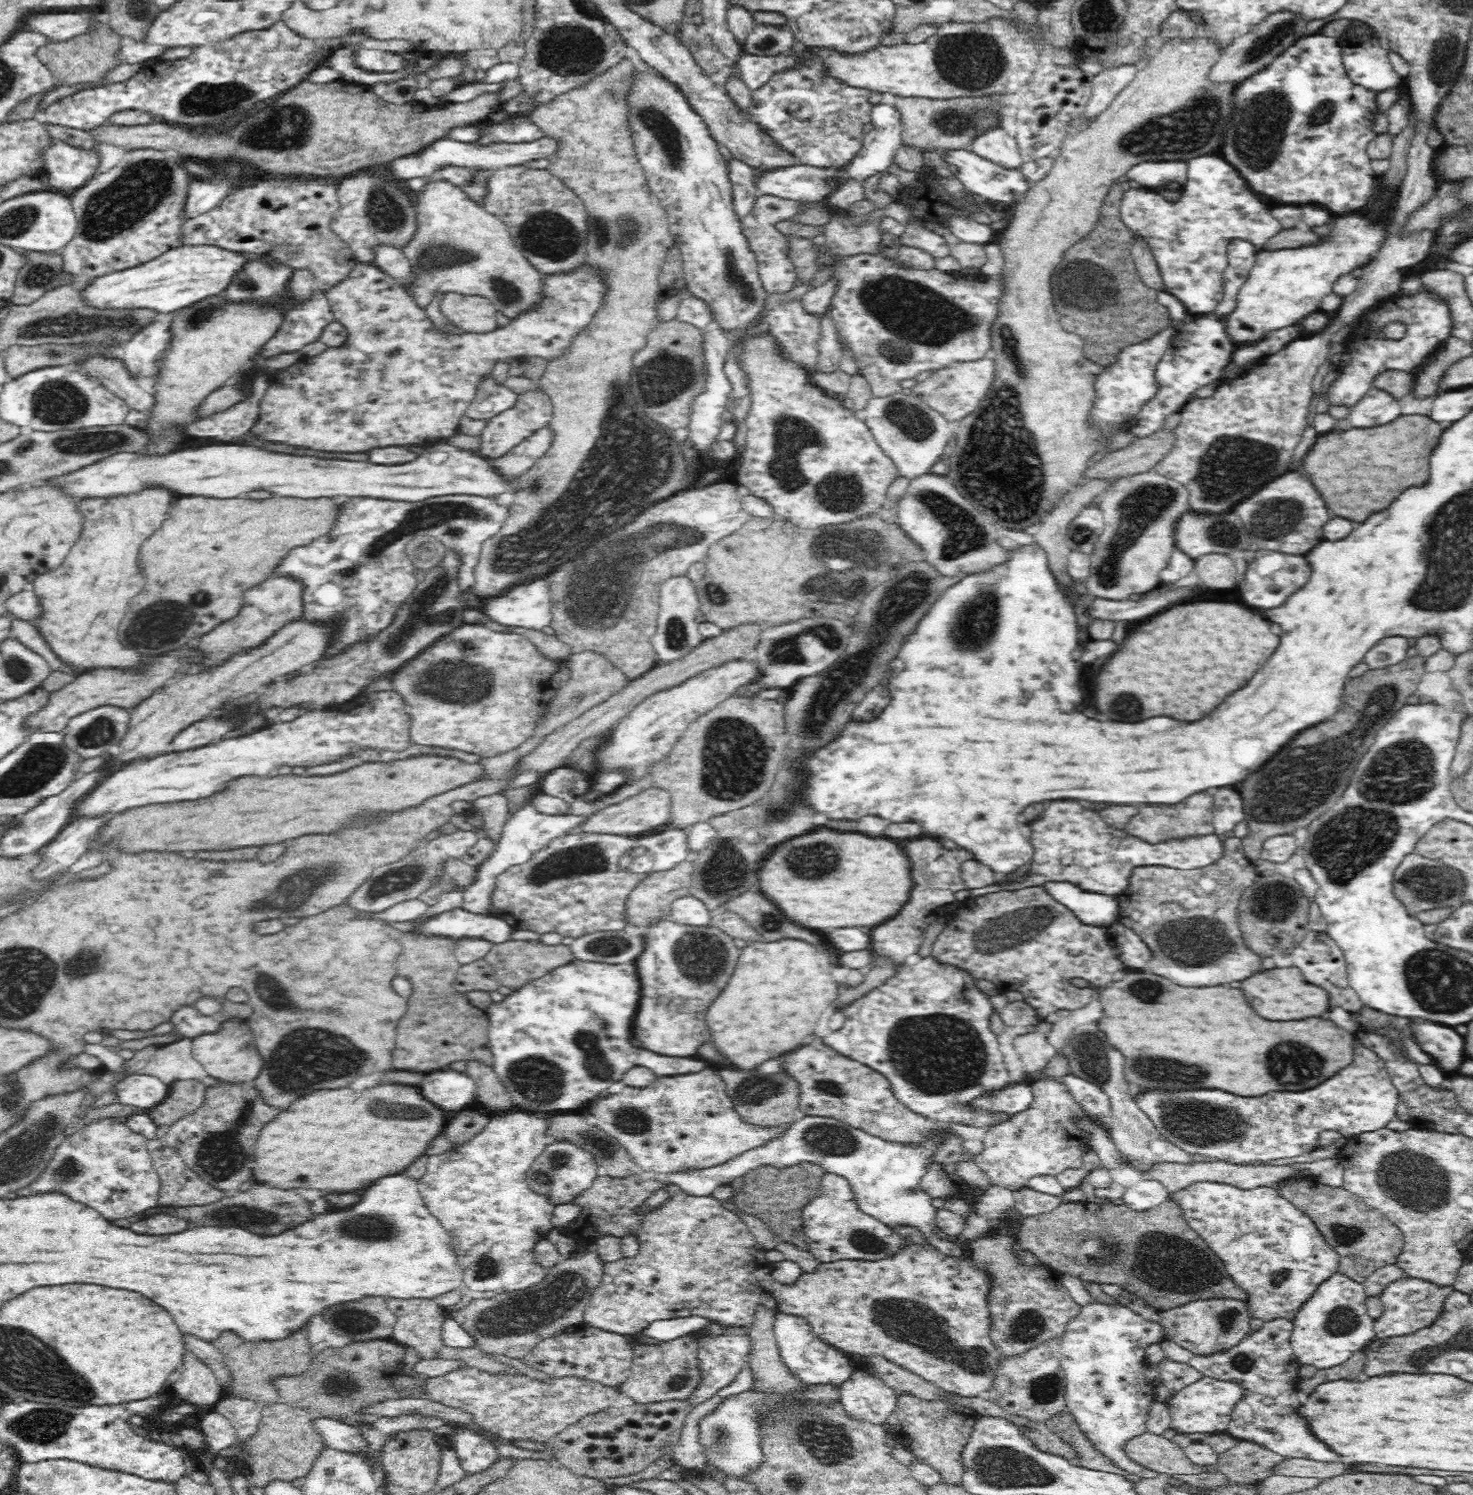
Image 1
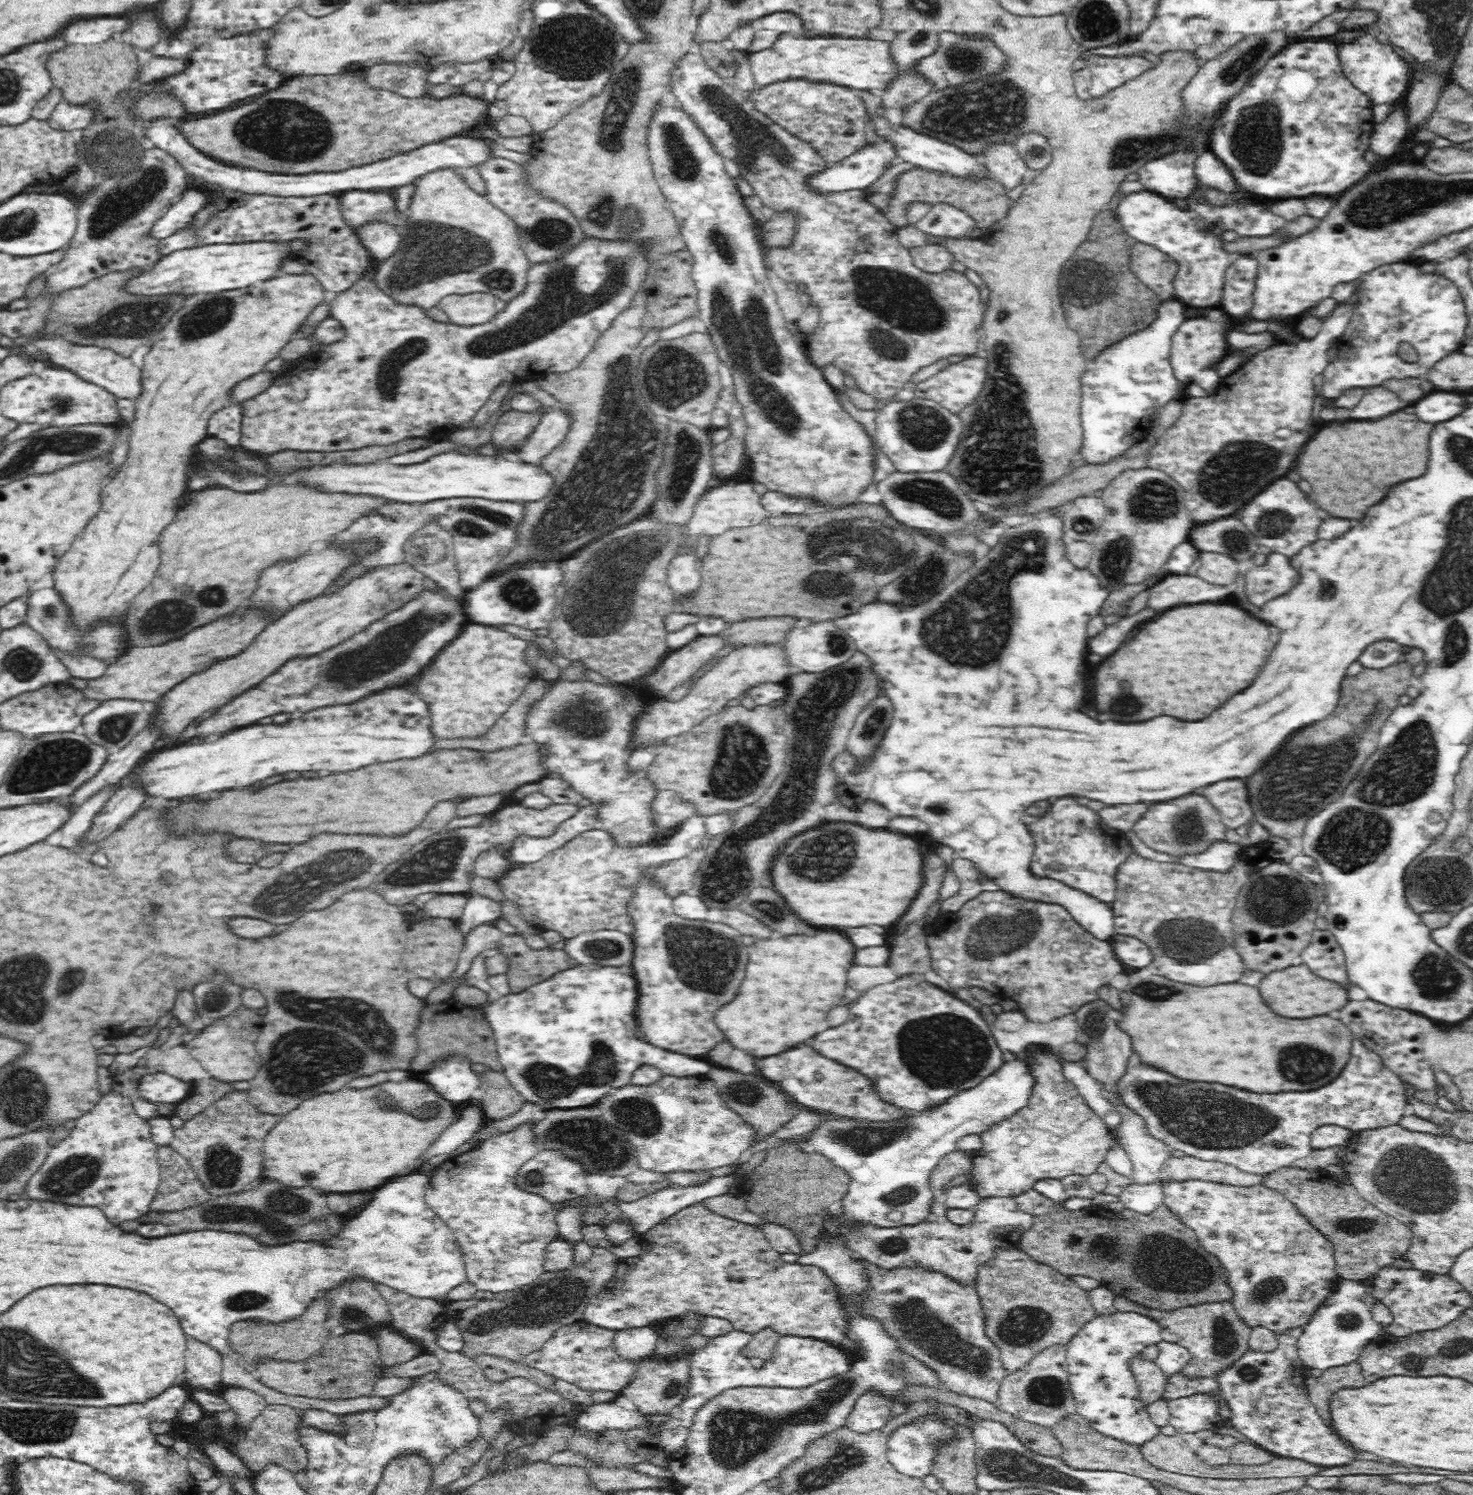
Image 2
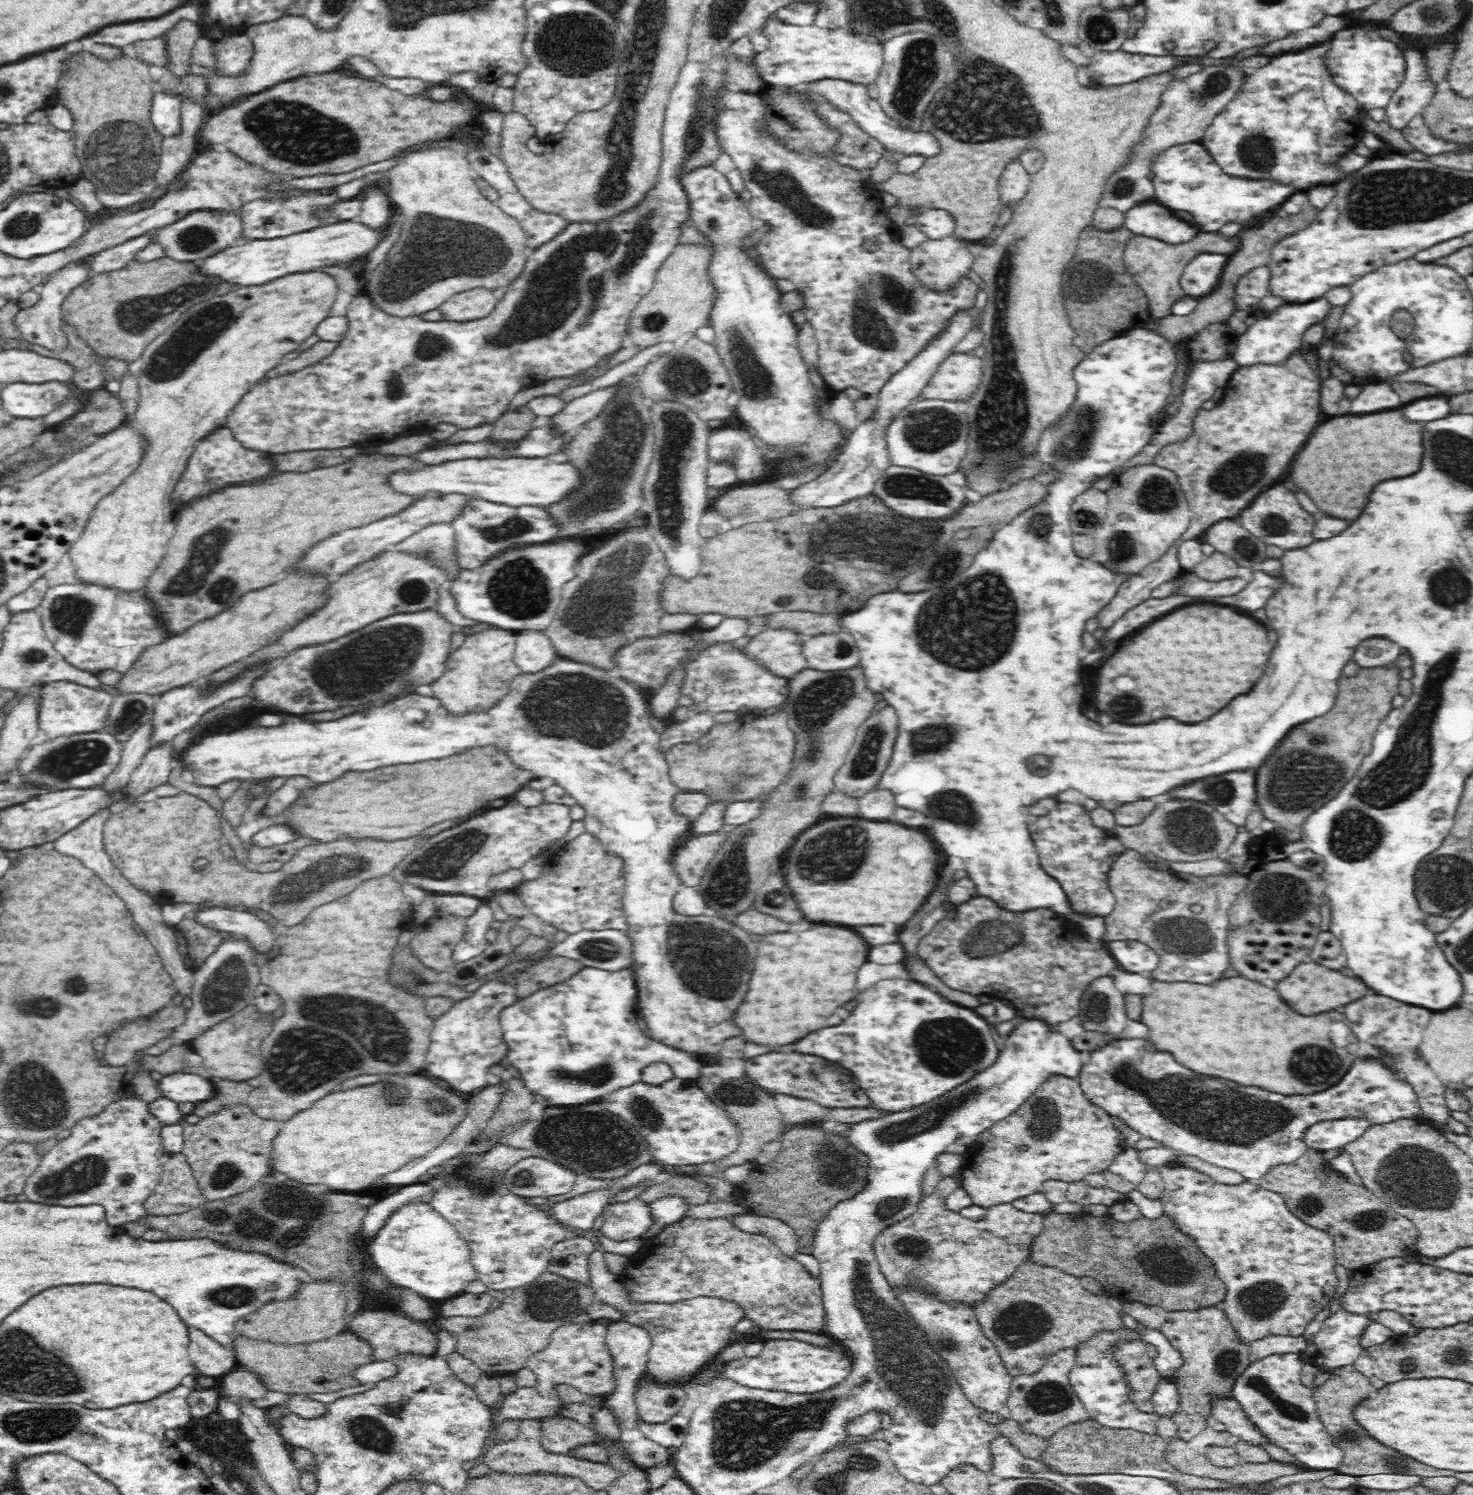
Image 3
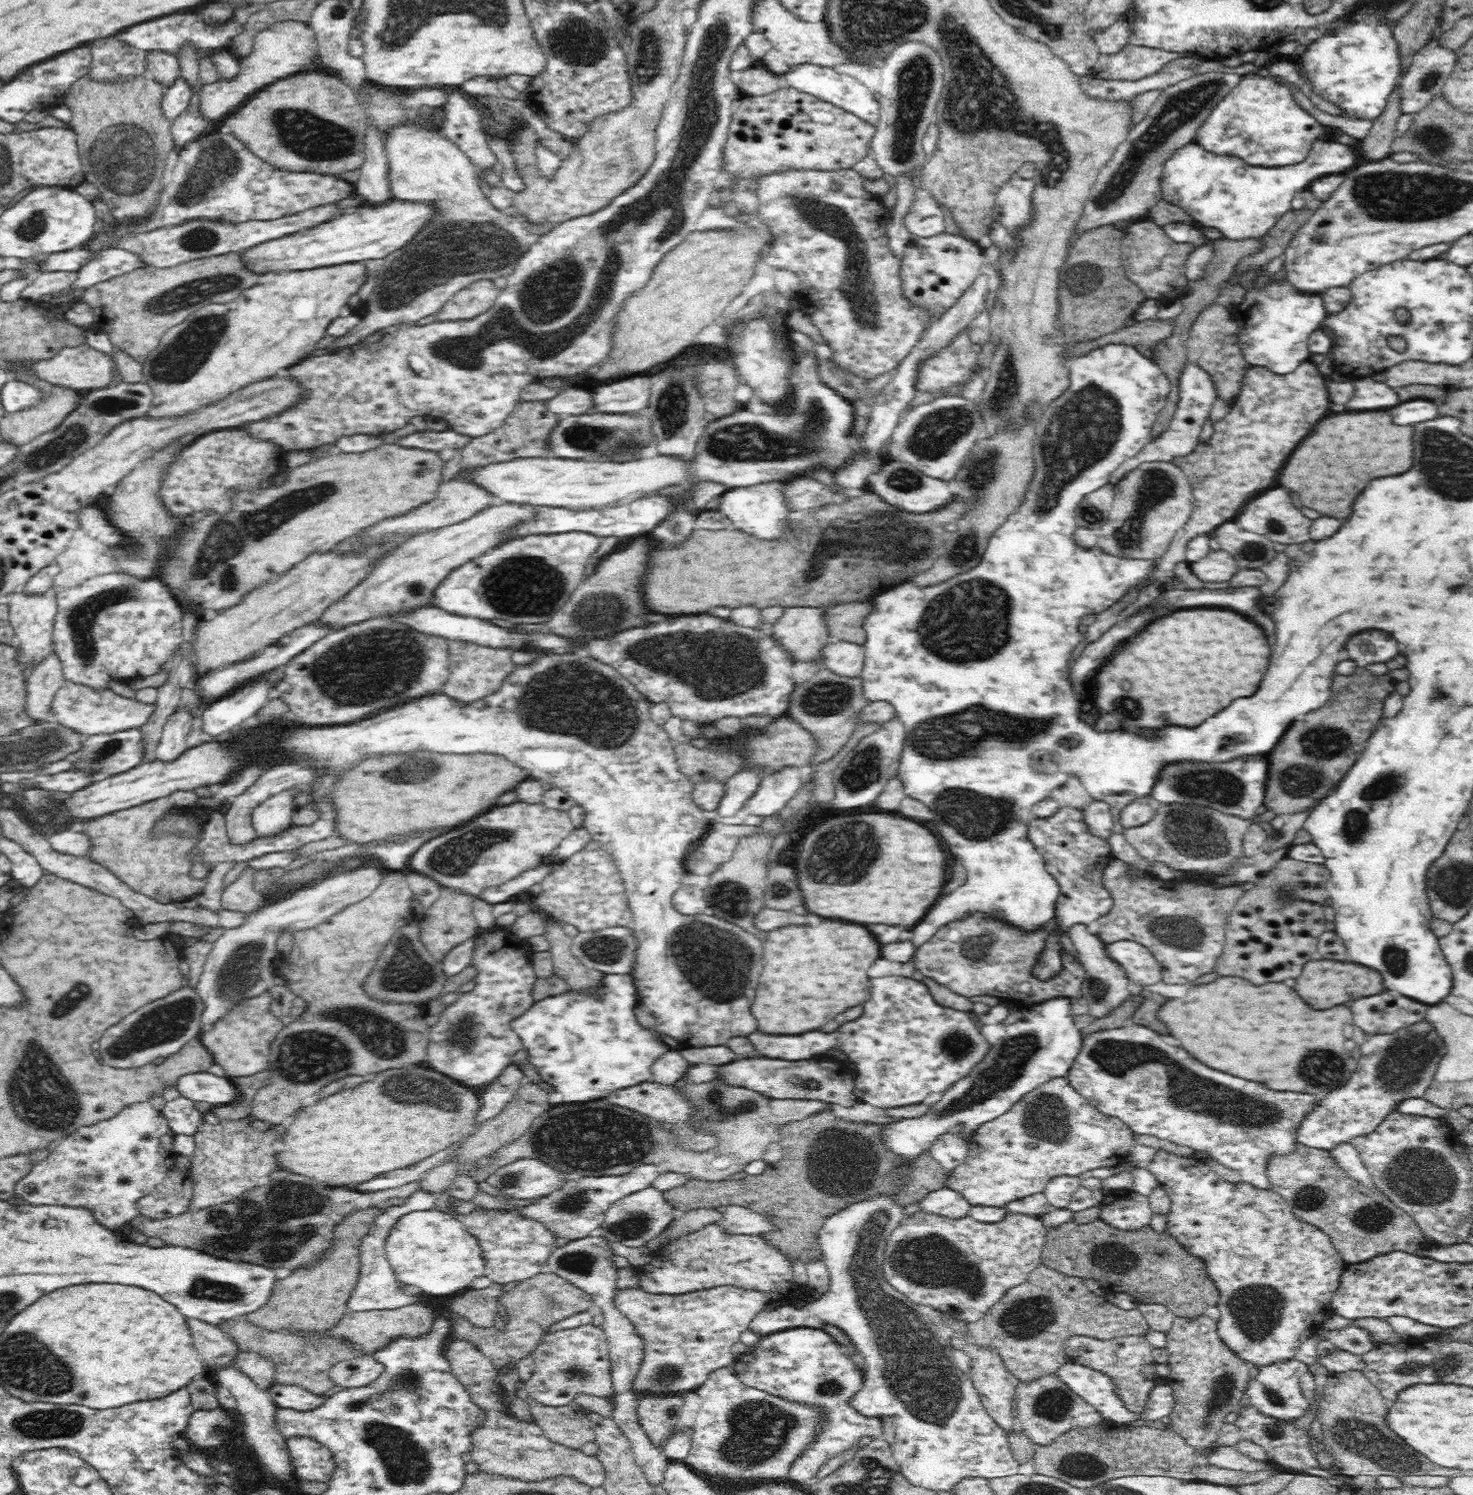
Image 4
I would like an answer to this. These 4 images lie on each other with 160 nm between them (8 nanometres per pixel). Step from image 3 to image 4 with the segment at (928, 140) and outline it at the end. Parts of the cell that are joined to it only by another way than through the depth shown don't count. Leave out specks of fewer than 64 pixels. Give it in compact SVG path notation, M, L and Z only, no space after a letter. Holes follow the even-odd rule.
M800 64L793 71L784 77L784 82L801 92L810 94L823 102L832 104L854 117L863 120L870 126L877 127L880 122L880 112L878 112L878 102L874 96L852 76L835 72L830 68L821 68L813 64Z

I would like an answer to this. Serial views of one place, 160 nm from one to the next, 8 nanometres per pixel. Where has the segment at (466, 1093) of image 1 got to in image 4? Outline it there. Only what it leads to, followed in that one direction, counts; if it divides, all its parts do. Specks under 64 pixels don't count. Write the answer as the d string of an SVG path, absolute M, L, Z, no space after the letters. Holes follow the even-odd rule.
M498 926L483 930L478 937L480 942L472 960L472 965L478 970L474 978L475 985L472 991L462 993L453 1004L446 1006L440 1014L439 1021L432 1026L424 1066L448 1078L456 1078L456 1082L460 1082L462 1086L483 1087L500 1076L510 1065L511 1057L522 1050L522 1044L511 1032L509 1022L520 1016L535 1001L530 996L530 989L536 976L530 959L532 952L527 948L525 941Z

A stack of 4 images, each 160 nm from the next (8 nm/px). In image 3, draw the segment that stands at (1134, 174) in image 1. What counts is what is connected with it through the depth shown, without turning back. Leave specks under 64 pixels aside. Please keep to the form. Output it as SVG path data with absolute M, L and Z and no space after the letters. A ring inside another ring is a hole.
M1200 142L1170 146L1148 161L1149 179L1152 181L1156 200L1174 212L1192 212L1193 222L1200 224L1204 230L1218 231L1228 220L1244 224L1243 228L1252 226L1258 222L1258 218L1280 206L1282 200L1286 200L1294 192L1276 184L1230 178L1218 168L1218 164L1214 164L1214 157Z

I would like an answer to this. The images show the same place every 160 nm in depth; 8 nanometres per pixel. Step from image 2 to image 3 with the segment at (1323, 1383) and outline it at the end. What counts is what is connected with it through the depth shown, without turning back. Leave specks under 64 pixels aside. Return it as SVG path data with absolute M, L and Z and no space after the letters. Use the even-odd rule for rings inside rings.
M1354 1365L1342 1366L1330 1371L1330 1378L1320 1384L1313 1392L1314 1400L1318 1407L1318 1414L1326 1429L1333 1436L1334 1442L1344 1450L1344 1462L1336 1469L1340 1473L1354 1476L1364 1476L1380 1473L1411 1474L1418 1476L1454 1476L1456 1472L1449 1473L1443 1470L1434 1470L1432 1467L1418 1464L1414 1460L1408 1460L1406 1456L1392 1452L1388 1448L1382 1448L1378 1442L1370 1440L1370 1436L1364 1436L1364 1431L1351 1419L1351 1410L1354 1404L1366 1396L1370 1396L1376 1387Z

